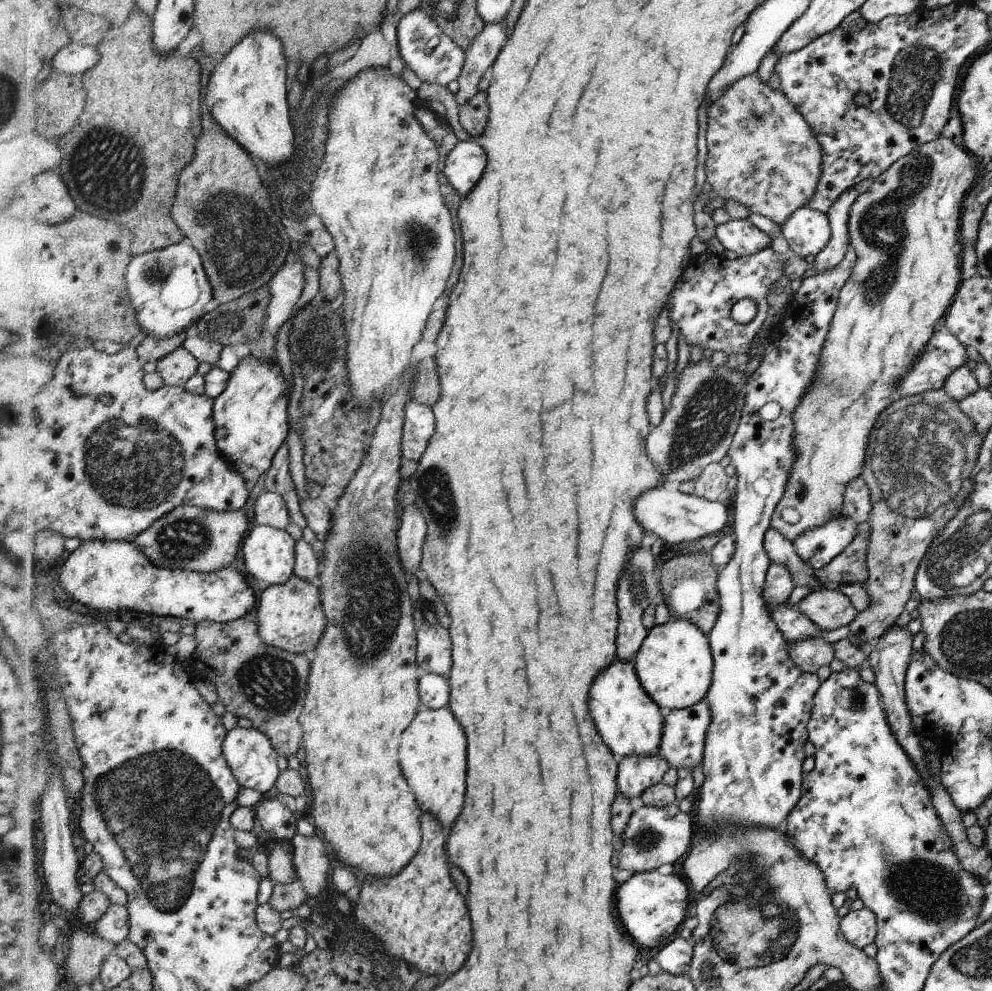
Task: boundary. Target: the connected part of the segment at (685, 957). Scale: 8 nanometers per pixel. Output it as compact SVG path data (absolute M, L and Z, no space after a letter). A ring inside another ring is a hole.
M676 934L674 940L666 943L654 959L662 970L673 975L682 975L684 968L693 959L693 945L692 940Z

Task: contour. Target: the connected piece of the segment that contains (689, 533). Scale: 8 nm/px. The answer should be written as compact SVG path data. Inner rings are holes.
M663 485L650 489L638 498L638 522L653 538L660 537L668 544L682 544L686 540L696 540L707 534L717 533L728 526L731 508L718 501L710 501L687 495L678 491L669 491Z

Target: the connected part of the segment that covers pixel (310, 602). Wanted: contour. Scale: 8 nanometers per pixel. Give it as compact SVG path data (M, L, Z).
M296 574L281 585L269 585L261 596L258 622L262 638L270 646L301 655L317 648L325 634L326 619L320 604L318 587Z

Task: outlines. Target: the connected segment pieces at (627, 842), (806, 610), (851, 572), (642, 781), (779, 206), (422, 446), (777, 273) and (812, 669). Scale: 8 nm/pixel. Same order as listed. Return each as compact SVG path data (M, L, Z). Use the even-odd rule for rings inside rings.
M676 803L658 808L643 805L634 811L628 822L626 834L620 836L622 848L616 854L618 866L634 873L656 871L662 864L673 864L688 852L692 842L692 820L688 814L682 814Z
M838 589L811 591L796 606L823 631L846 627L858 614L850 599Z
M869 521L858 524L856 537L828 565L818 570L822 583L839 582L840 584L865 583L869 577L868 548L872 527Z
M658 754L648 756L630 755L621 757L621 759L622 774L618 774L618 790L629 799L641 796L649 786L660 783L662 776L670 768L669 762L665 758L660 758Z
M757 74L737 80L708 108L706 131L706 181L723 199L737 200L751 213L765 216L781 225L801 206L808 206L817 192L823 172L824 150L801 112L780 89L772 90Z
M410 401L405 408L405 436L402 437L404 458L420 462L433 434L434 414L430 412L430 407Z
M770 247L757 252L751 257L738 257L728 260L723 256L701 253L691 258L691 264L686 266L682 278L674 290L670 320L674 320L682 334L691 346L702 344L705 349L722 350L728 356L732 352L750 352L750 346L766 320L768 312L768 294L774 283L782 276L781 268L785 265L786 256L774 252ZM742 298L750 298L758 306L756 318L748 324L736 324L730 316L730 311L736 302Z
M818 637L789 643L789 654L797 666L807 673L816 673L833 660L832 645Z

